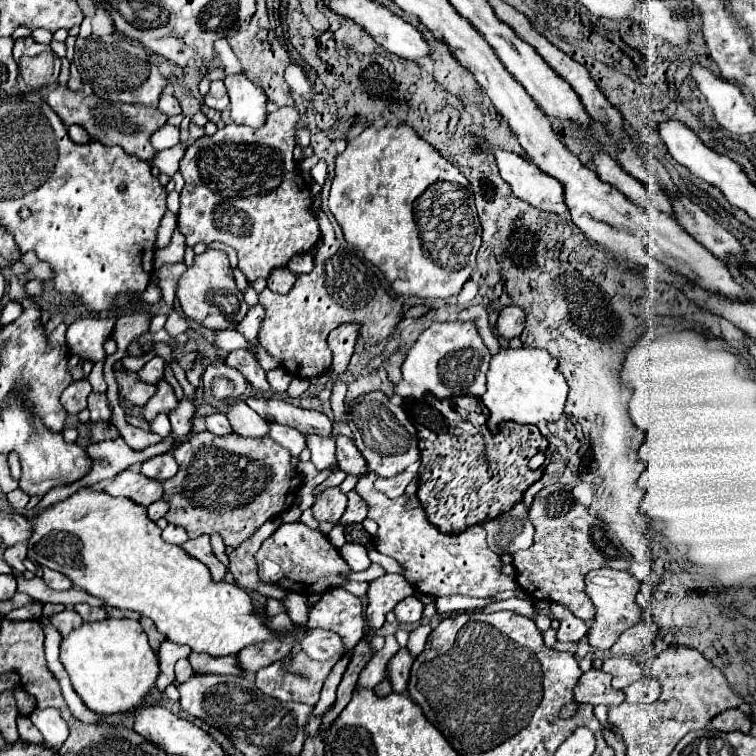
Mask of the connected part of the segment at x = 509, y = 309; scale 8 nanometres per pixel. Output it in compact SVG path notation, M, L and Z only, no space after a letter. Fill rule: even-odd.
M506 306L500 316L498 316L498 322L496 322L496 330L500 336L504 338L516 338L522 334L524 330L524 310L520 306Z

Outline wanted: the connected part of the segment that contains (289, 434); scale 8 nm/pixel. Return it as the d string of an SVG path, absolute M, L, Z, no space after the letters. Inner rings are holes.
M270 424L268 434L270 434L270 438L274 442L278 442L284 448L288 448L292 456L300 456L300 452L306 446L306 438L300 432L296 432L294 428L284 428L282 424Z

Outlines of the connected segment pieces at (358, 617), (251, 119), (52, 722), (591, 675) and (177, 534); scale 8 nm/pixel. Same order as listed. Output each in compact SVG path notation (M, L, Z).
M330 588L318 604L310 608L308 628L332 630L352 650L364 638L364 606L360 598L342 588Z
M226 76L224 80L230 96L230 112L236 124L262 128L266 122L266 94L246 76Z
M36 708L30 714L30 720L42 732L44 742L50 748L60 748L60 744L64 744L64 740L68 738L68 724L64 722L64 718L56 708L44 708L44 710Z
M590 670L580 676L574 688L574 700L580 704L604 704L618 706L624 702L624 694L610 688L610 676L602 670Z
M168 524L164 530L162 530L162 538L170 544L184 544L188 540L188 534L182 526L176 526L176 524Z

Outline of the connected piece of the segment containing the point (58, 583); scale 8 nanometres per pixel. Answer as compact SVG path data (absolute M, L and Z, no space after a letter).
M44 568L44 582L52 588L52 590L70 590L74 584L60 572L54 572L54 570L48 570Z

